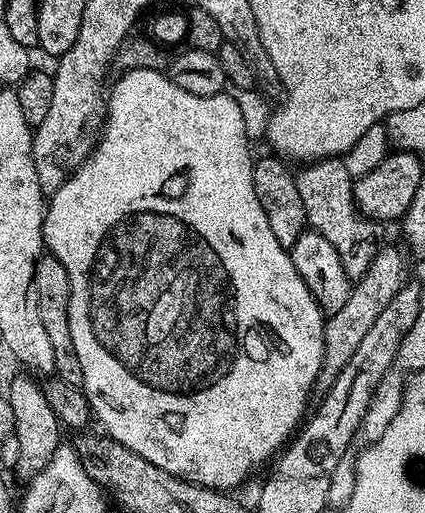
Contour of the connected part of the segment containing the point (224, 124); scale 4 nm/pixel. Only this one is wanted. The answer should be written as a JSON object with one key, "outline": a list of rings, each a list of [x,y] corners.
{"outline":[[[130,67],[115,83],[113,80],[112,86],[109,88],[104,130],[99,134],[98,144],[94,146],[93,153],[66,178],[64,185],[60,185],[60,189],[49,196],[46,220],[42,226],[42,242],[45,250],[54,255],[64,265],[64,269],[68,269],[68,281],[70,282],[68,325],[72,329],[72,345],[76,349],[76,357],[80,361],[80,373],[82,374],[80,387],[90,403],[93,418],[97,422],[98,419],[102,422],[101,430],[120,445],[132,449],[132,453],[140,453],[140,457],[152,461],[152,465],[160,465],[160,469],[185,479],[187,483],[197,483],[199,487],[213,487],[216,491],[227,493],[233,492],[235,490],[233,487],[240,486],[261,463],[268,462],[267,464],[269,464],[289,444],[307,414],[306,402],[310,399],[310,390],[312,392],[315,390],[318,374],[324,361],[324,329],[326,328],[324,312],[321,305],[312,297],[308,285],[304,283],[304,277],[300,277],[300,273],[296,273],[296,265],[292,265],[289,250],[282,247],[280,241],[276,241],[276,236],[268,225],[268,217],[264,217],[264,209],[260,209],[260,197],[256,197],[256,185],[252,185],[255,156],[250,155],[250,145],[252,145],[252,139],[246,135],[240,106],[230,94],[196,97],[192,93],[180,89],[180,85],[176,85],[170,80],[169,74],[143,67]]]}

